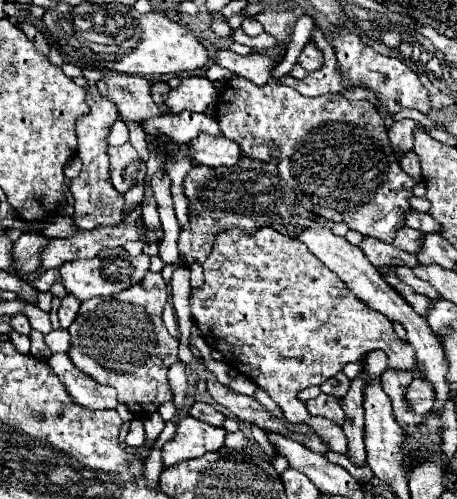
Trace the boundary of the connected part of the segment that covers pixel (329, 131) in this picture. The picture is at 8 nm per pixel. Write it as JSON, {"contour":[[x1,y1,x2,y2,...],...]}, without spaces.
{"contour":[[232,78,218,94,218,126,222,134,234,140,242,154,256,160,270,160,270,150,280,150,278,170,290,188,296,190,298,200,316,216,338,222,338,214,350,226,364,236,378,238,382,242,394,242,396,232,404,226,404,216,410,212,410,198,414,180,400,168,396,154,390,146,388,132,382,116,374,110,374,104,366,100,346,100,342,94,324,94,306,98,298,90,282,84,256,86,246,78]]}

